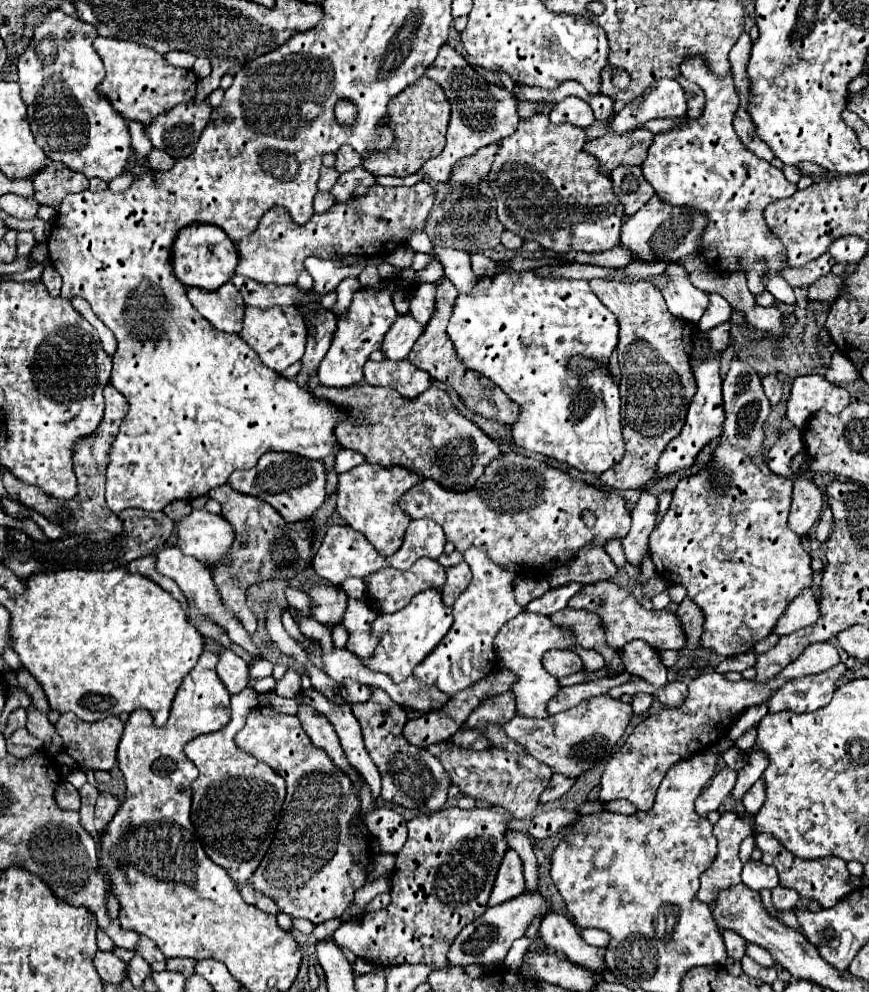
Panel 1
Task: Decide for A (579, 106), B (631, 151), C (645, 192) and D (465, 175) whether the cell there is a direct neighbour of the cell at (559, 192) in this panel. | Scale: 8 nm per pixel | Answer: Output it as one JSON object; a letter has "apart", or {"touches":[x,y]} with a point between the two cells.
{"A":{"touches":[562,122]},"B":{"touches":[595,158]},"C":{"touches":[616,196]},"D":{"touches":[493,161]}}

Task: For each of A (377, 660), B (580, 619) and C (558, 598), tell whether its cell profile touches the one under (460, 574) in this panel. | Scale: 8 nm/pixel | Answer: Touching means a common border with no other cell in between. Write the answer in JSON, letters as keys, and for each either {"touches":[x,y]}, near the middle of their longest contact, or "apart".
{"A":{"touches":[443,601]},"B":"apart","C":"apart"}

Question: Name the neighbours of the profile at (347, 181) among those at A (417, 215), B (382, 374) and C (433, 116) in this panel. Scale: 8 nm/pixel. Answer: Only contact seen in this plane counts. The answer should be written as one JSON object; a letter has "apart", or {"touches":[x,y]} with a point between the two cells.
{"A":{"touches":[346,200]},"B":"apart","C":{"touches":[368,170]}}

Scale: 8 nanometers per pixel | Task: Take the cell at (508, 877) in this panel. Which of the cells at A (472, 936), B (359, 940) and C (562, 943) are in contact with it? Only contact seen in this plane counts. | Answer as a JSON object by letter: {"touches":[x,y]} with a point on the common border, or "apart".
{"A":{"touches":[508,900]},"B":{"touches":[495,877]},"C":"apart"}

